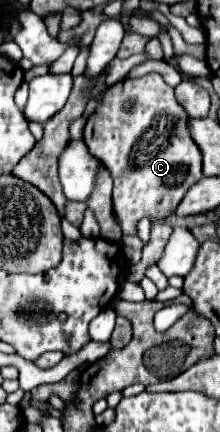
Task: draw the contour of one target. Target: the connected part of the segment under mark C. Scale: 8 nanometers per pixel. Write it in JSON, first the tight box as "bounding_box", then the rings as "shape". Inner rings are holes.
{"bounding_box":[85,72,203,236],"shape":[[[149,72],[149,74],[141,76],[141,78],[125,78],[125,80],[117,82],[117,84],[113,84],[111,88],[107,88],[101,106],[99,106],[97,112],[89,118],[89,124],[85,124],[85,144],[87,144],[89,152],[91,152],[107,170],[111,170],[111,176],[113,176],[113,182],[115,182],[115,186],[113,186],[113,218],[115,218],[115,222],[121,226],[123,236],[137,236],[137,224],[139,224],[141,218],[165,220],[167,216],[171,216],[171,214],[175,212],[175,208],[179,206],[179,202],[183,200],[183,196],[187,194],[187,190],[189,190],[195,182],[199,182],[199,180],[203,178],[203,172],[201,172],[201,170],[203,170],[203,154],[199,154],[199,146],[195,146],[195,140],[191,140],[191,136],[187,134],[187,126],[189,126],[189,116],[187,116],[187,112],[183,110],[183,106],[179,106],[173,88],[169,88],[169,86],[165,84],[163,76],[157,74],[157,72]],[[127,102],[131,102],[131,108],[125,108]]]}

